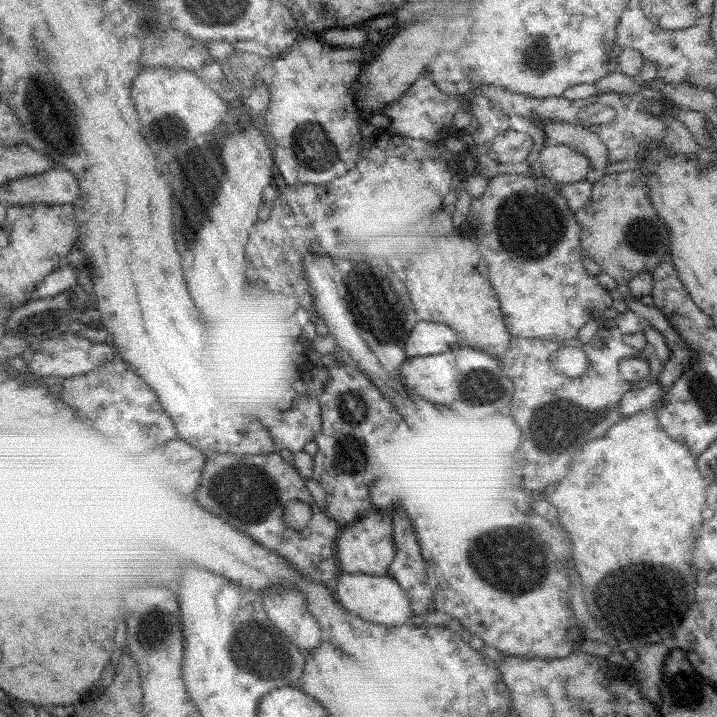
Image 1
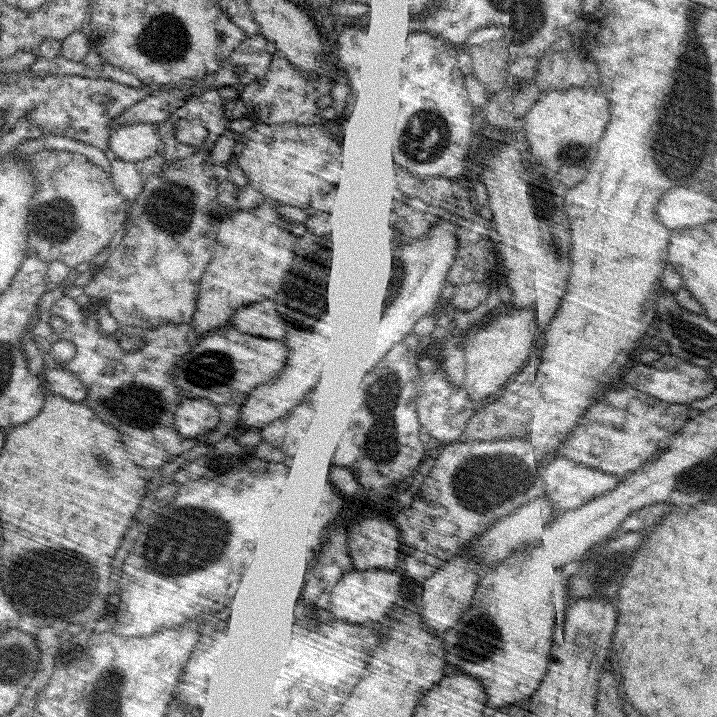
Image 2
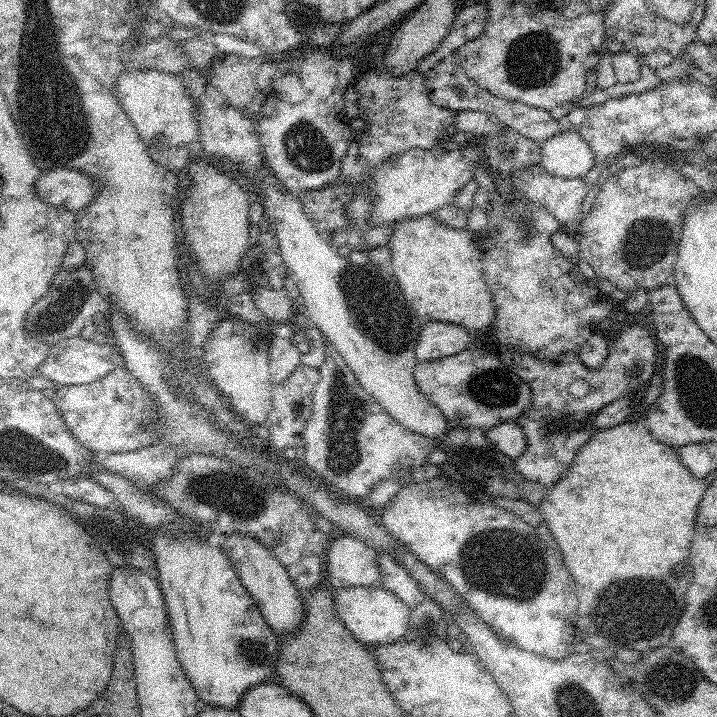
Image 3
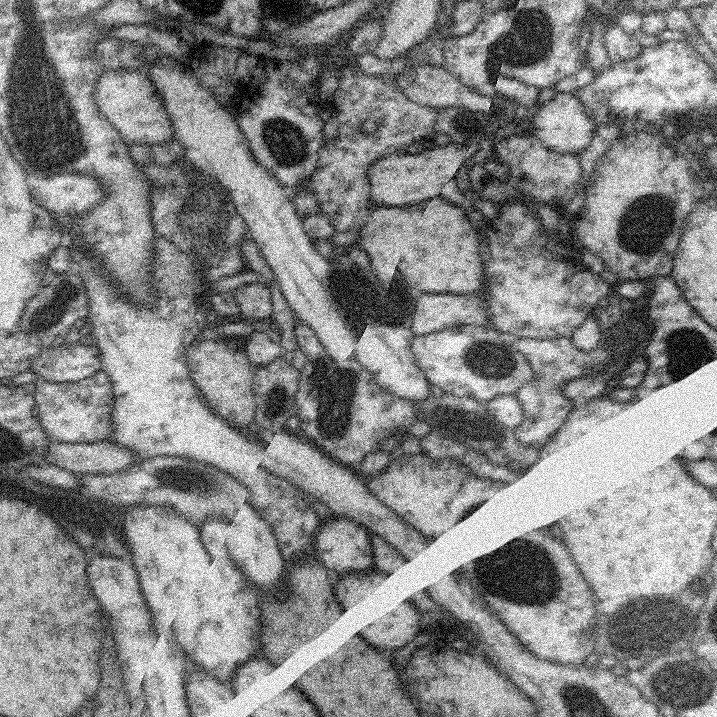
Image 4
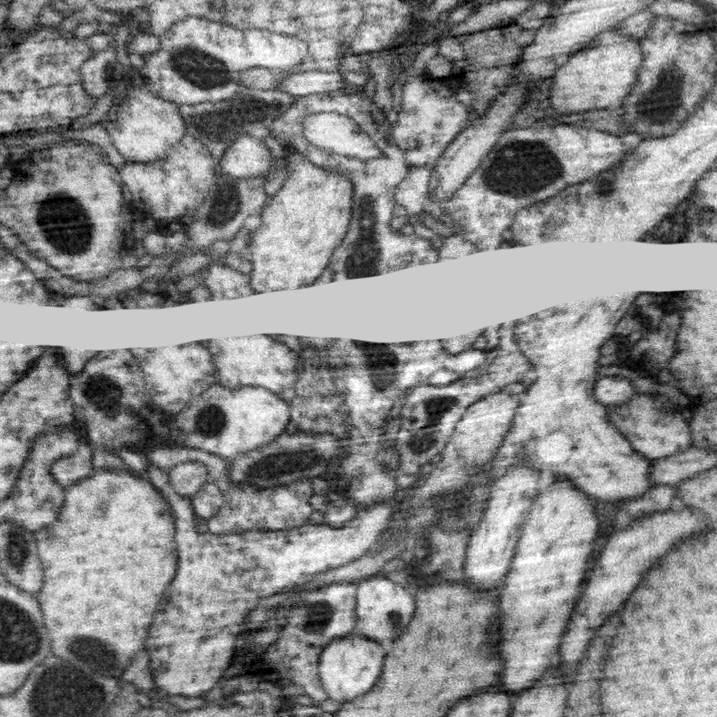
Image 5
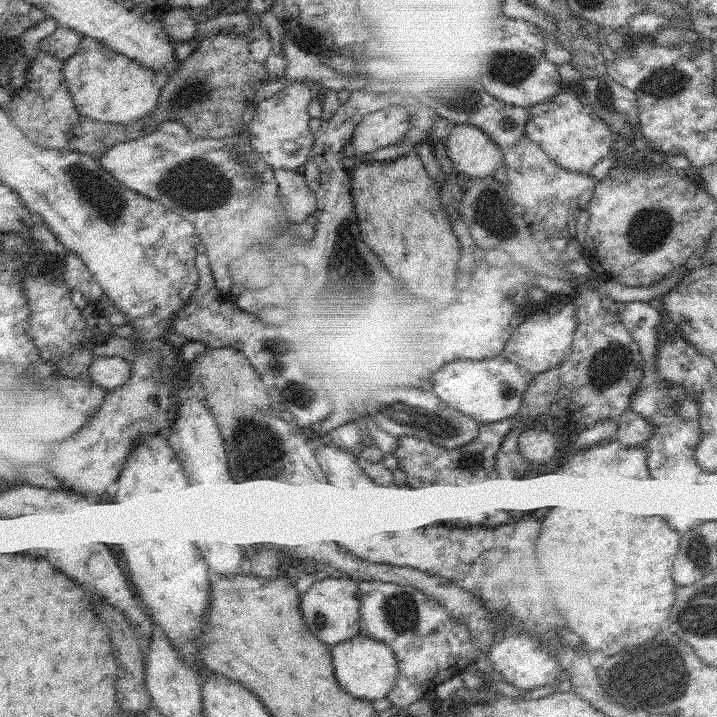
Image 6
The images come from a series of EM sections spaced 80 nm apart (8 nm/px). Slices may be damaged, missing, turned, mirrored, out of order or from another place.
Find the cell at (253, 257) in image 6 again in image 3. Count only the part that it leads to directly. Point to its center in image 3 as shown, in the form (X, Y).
(275, 305)

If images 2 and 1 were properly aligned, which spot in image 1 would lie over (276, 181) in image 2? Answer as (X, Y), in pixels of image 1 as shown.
(419, 201)

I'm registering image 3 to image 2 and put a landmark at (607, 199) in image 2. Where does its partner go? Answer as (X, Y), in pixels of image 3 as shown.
(134, 178)

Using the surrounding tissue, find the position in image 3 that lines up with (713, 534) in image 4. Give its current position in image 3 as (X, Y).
(690, 520)

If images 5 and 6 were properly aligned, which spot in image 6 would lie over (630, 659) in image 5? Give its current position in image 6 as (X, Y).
(88, 648)

